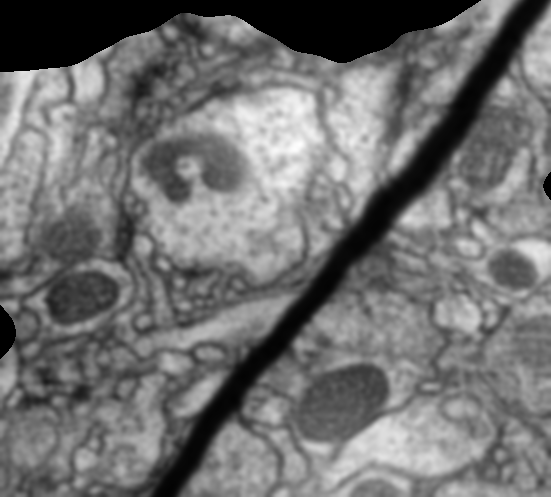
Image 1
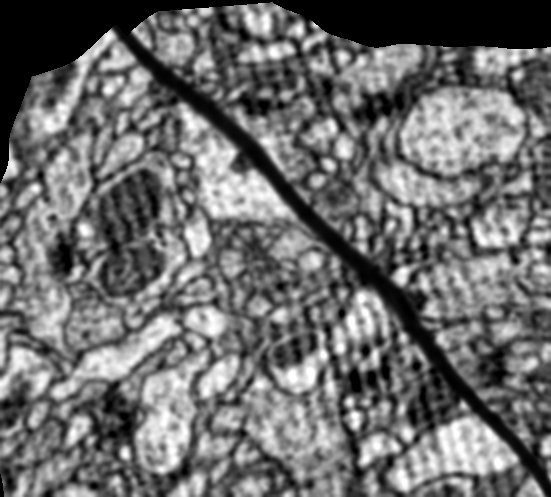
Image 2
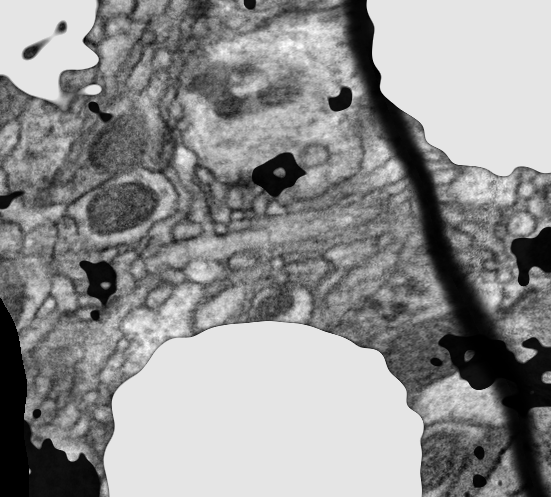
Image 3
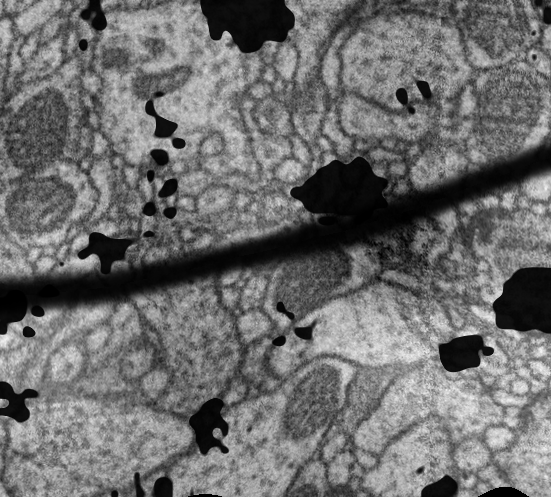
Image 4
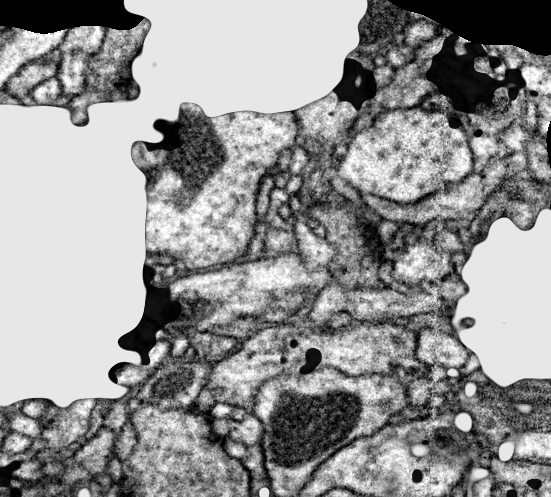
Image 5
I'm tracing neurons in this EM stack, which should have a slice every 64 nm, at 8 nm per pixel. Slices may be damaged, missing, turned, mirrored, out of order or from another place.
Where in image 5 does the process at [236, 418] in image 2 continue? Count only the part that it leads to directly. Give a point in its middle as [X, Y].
[95, 456]

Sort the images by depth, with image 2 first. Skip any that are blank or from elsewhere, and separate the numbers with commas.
2, 4, 3, 1, 5

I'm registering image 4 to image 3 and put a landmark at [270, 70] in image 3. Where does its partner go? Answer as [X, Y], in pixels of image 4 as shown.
[176, 47]

